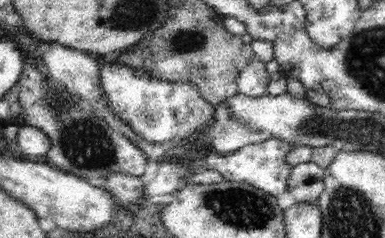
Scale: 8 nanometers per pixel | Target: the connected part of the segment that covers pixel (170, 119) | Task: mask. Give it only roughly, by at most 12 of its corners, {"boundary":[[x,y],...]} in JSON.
{"boundary":[[99,61],[110,111],[151,143],[212,123],[196,86]]}

